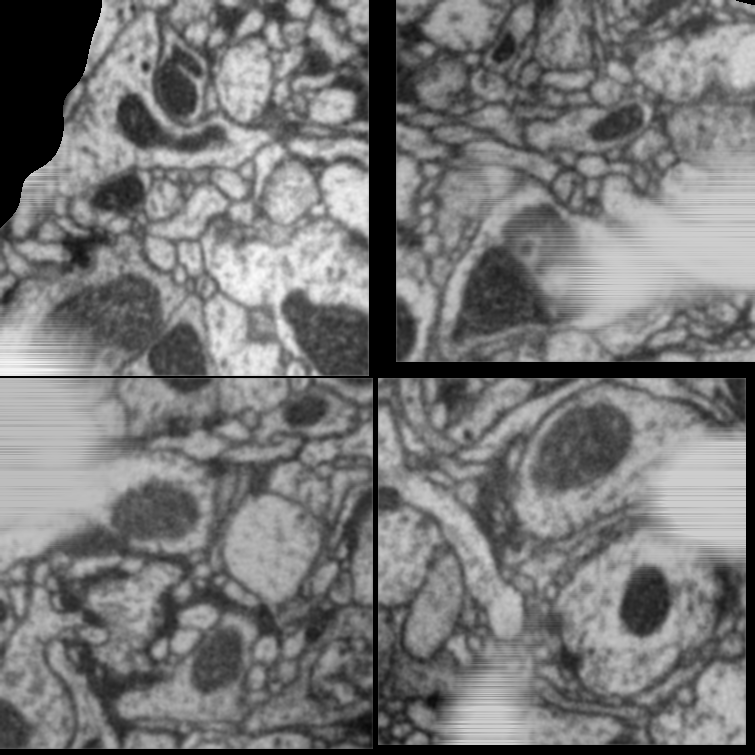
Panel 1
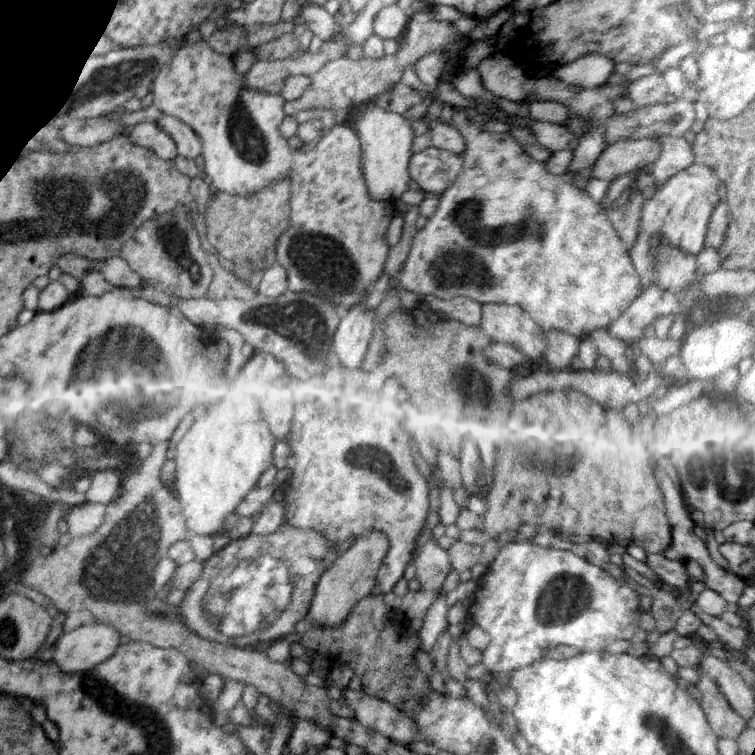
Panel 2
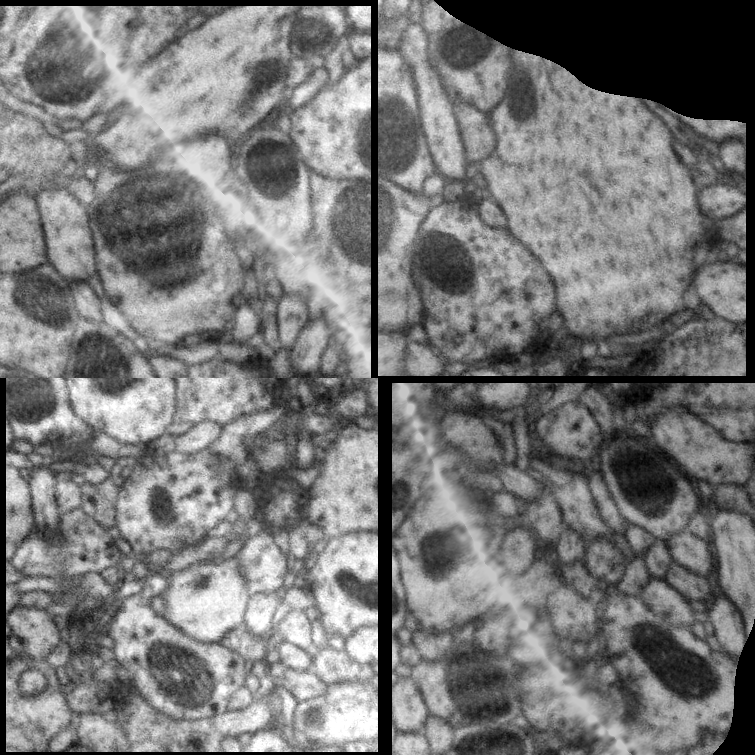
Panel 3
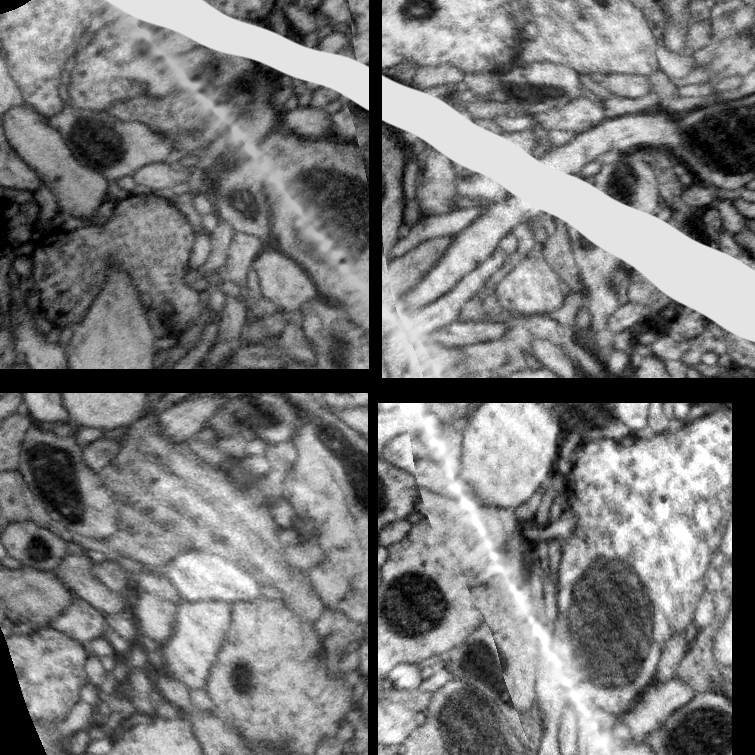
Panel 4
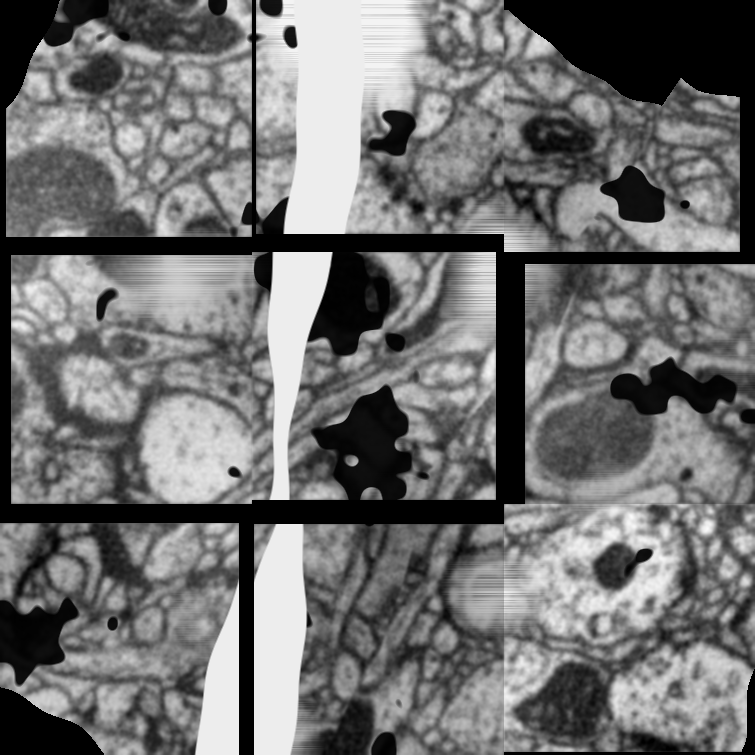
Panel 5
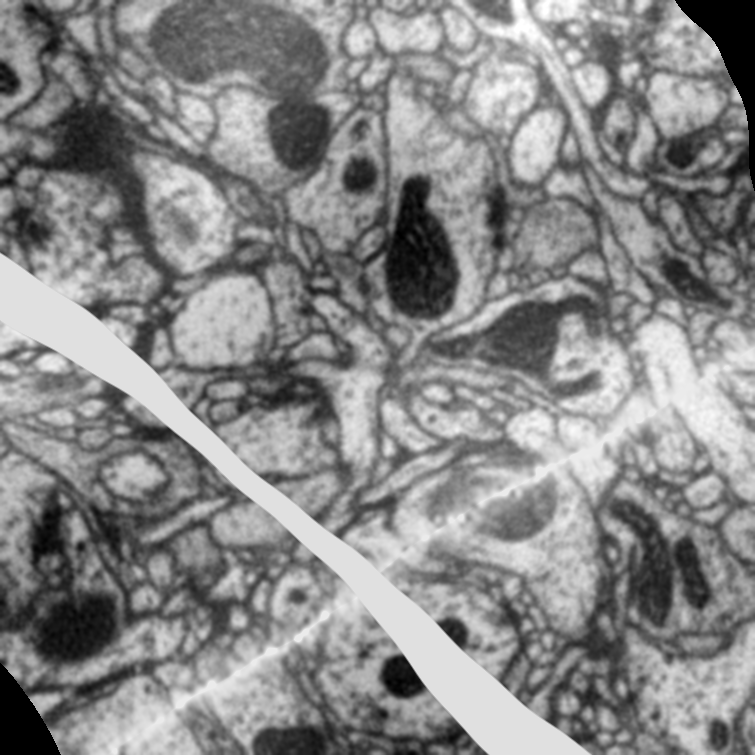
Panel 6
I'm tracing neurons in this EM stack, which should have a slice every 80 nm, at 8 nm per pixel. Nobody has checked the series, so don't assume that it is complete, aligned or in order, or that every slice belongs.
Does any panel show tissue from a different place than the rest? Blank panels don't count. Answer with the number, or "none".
3

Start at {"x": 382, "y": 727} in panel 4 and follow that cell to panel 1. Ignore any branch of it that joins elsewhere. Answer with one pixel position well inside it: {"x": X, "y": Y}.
{"x": 163, "y": 254}

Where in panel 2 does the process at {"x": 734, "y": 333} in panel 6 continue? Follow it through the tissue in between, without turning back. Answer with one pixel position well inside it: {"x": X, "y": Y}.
{"x": 622, "y": 158}

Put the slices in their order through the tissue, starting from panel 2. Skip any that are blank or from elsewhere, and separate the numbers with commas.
2, 1, 6, 5, 4

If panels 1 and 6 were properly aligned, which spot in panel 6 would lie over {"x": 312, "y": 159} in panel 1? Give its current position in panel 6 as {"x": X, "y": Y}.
{"x": 540, "y": 95}

